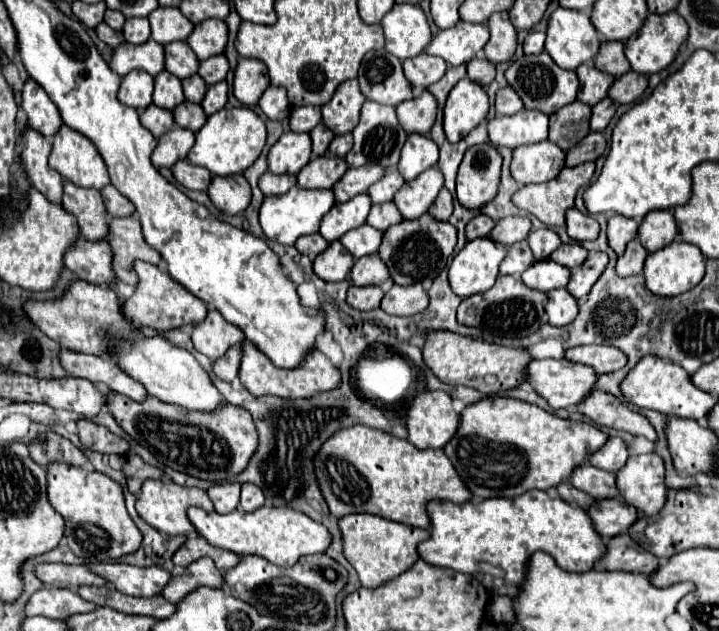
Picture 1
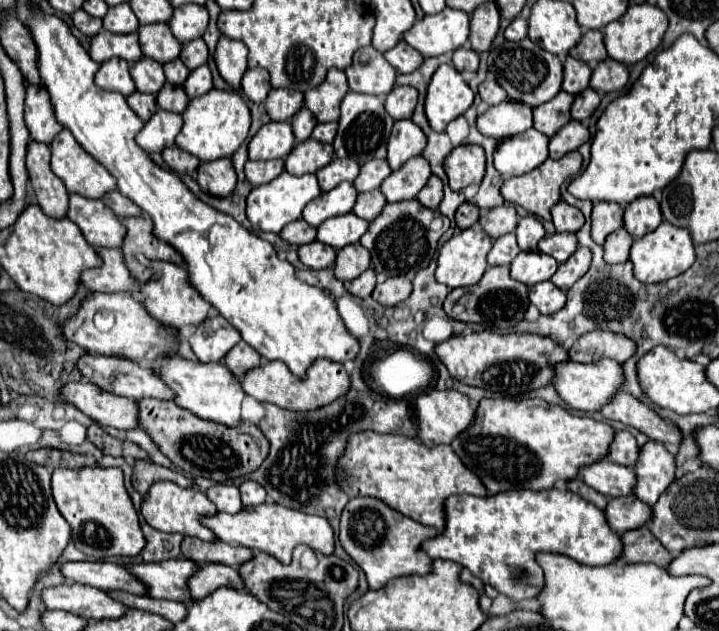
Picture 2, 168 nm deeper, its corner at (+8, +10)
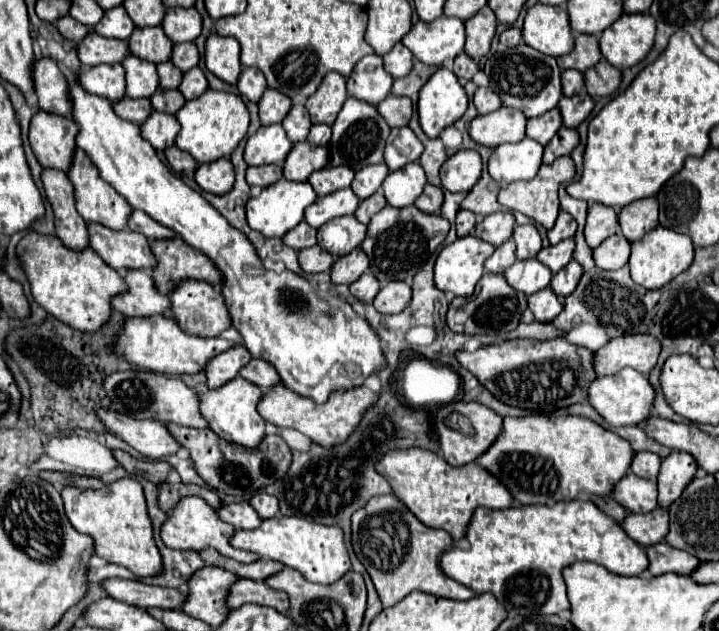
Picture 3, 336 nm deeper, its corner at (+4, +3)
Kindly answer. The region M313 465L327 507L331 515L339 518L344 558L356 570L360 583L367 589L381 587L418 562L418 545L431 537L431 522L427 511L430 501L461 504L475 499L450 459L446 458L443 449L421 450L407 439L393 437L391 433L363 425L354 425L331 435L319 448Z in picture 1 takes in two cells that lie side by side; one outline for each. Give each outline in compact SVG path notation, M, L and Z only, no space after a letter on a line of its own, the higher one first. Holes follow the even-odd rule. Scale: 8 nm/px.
M354 425L331 435L319 448L313 465L322 496L336 518L370 513L431 530L427 511L430 501L461 504L475 499L443 449L421 450L407 439L363 425Z
M354 513L339 518L343 555L356 570L363 587L377 589L408 571L419 560L418 545L431 537L431 530L397 523L370 513Z

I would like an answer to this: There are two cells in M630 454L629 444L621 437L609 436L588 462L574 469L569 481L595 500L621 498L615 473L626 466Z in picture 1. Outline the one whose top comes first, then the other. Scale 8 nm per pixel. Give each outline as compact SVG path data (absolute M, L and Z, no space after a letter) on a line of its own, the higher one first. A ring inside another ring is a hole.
M609 436L604 446L593 453L588 462L598 469L618 473L626 466L631 454L630 446L621 437Z
M586 462L576 467L570 476L570 482L576 489L582 490L595 500L621 498L615 473L598 469Z

